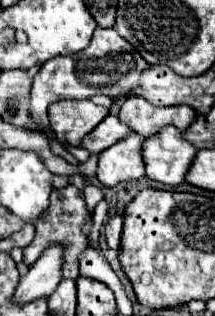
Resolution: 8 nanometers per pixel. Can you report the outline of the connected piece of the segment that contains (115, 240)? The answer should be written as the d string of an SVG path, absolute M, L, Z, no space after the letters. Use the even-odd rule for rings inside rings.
M114 215L108 219L106 223L106 241L110 249L118 249L120 247L120 235L122 235L122 217Z

